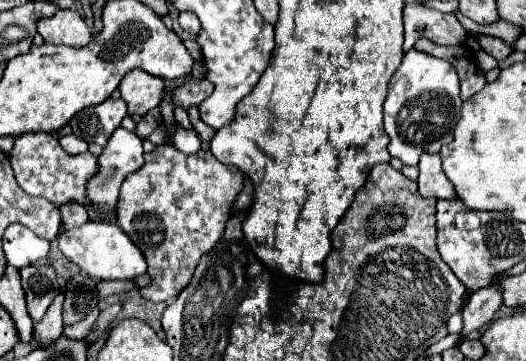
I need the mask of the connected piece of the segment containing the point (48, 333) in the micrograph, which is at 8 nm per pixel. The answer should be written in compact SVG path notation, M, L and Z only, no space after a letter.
M58 295L54 299L54 303L50 305L46 317L34 327L34 339L38 345L52 343L62 335L62 329L64 329L64 325L62 325L62 301L64 301L64 295Z

